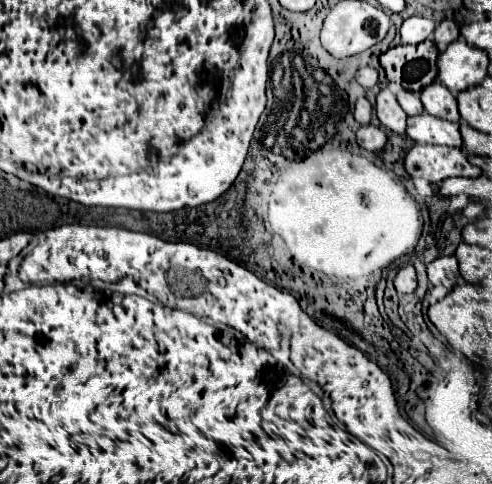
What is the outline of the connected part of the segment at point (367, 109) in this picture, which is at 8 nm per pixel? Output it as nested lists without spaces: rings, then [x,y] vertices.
[[[361,98],[357,100],[357,106],[355,106],[355,120],[359,124],[369,124],[371,122],[371,114],[373,114],[373,108],[369,104],[369,100]]]

